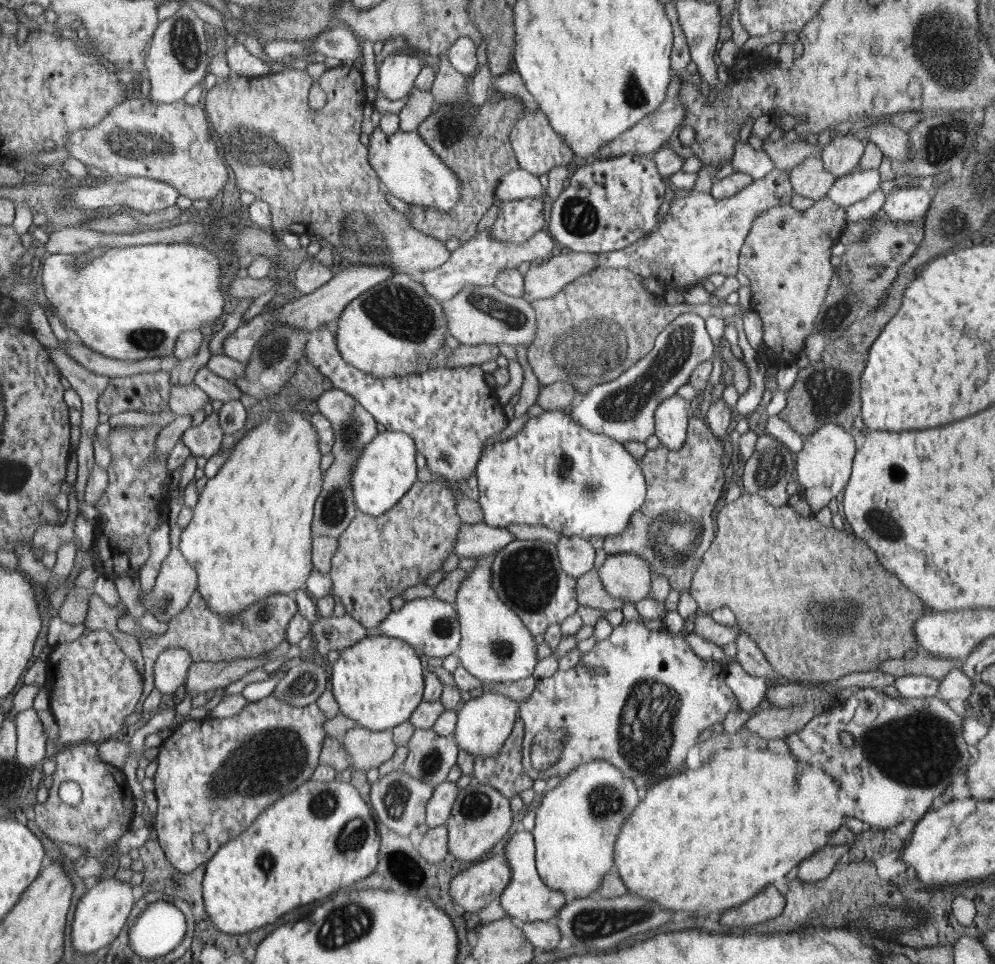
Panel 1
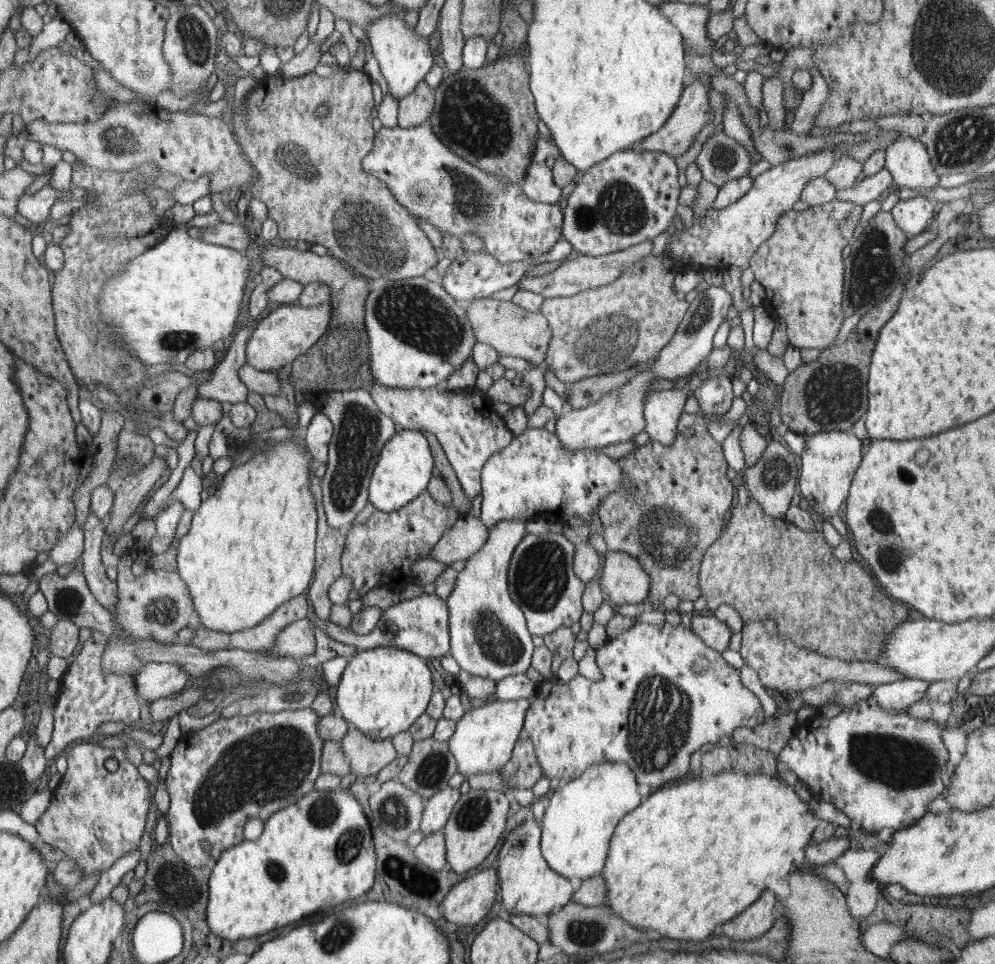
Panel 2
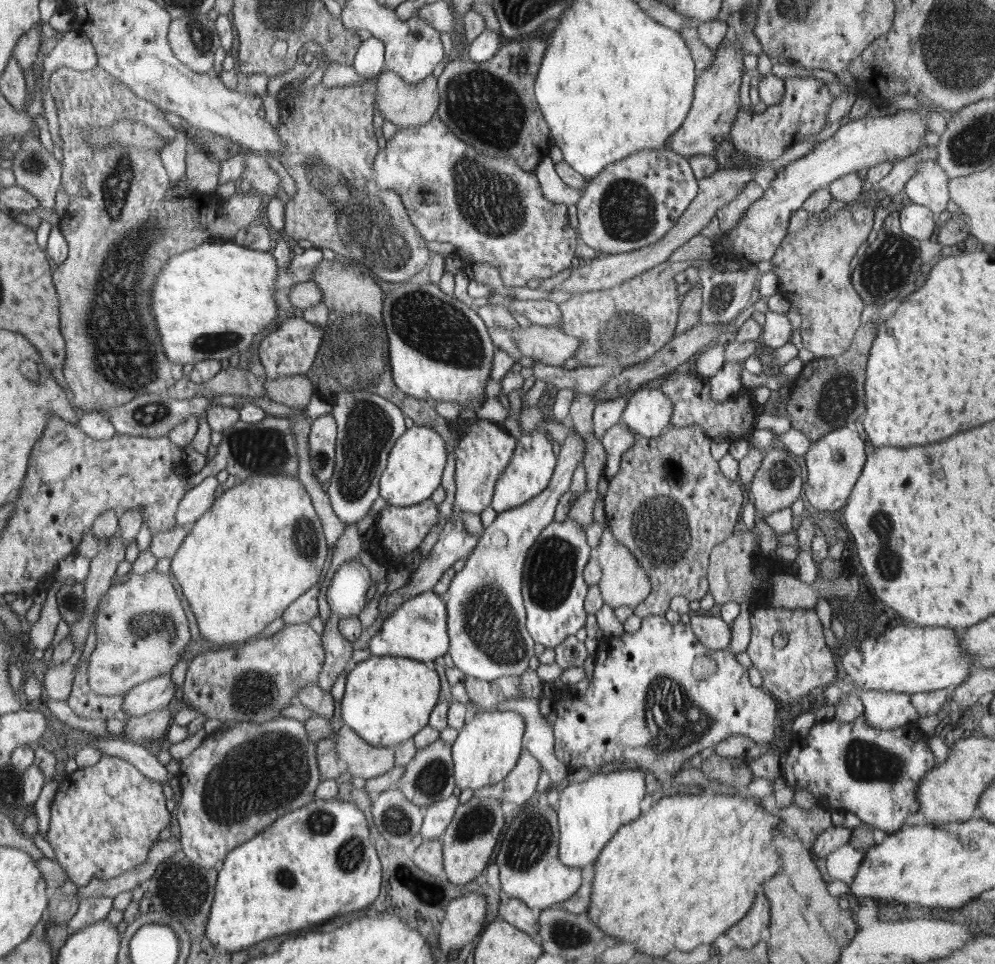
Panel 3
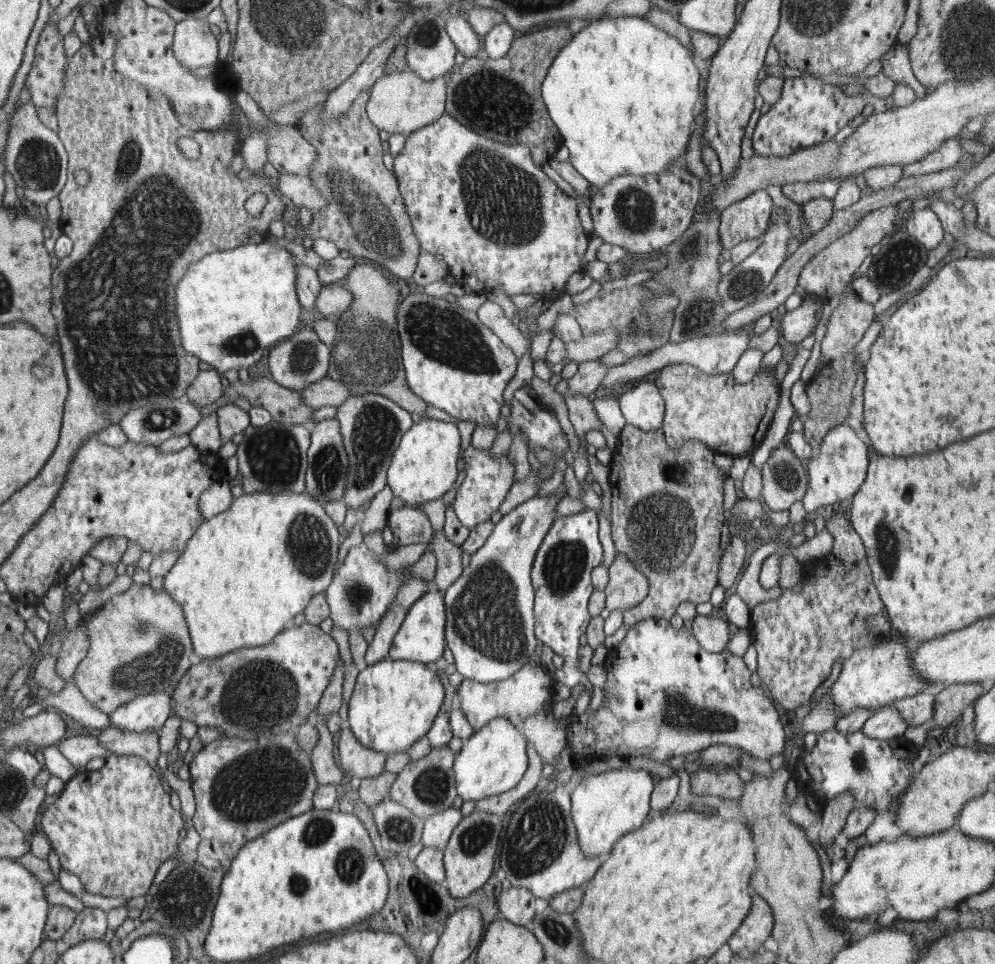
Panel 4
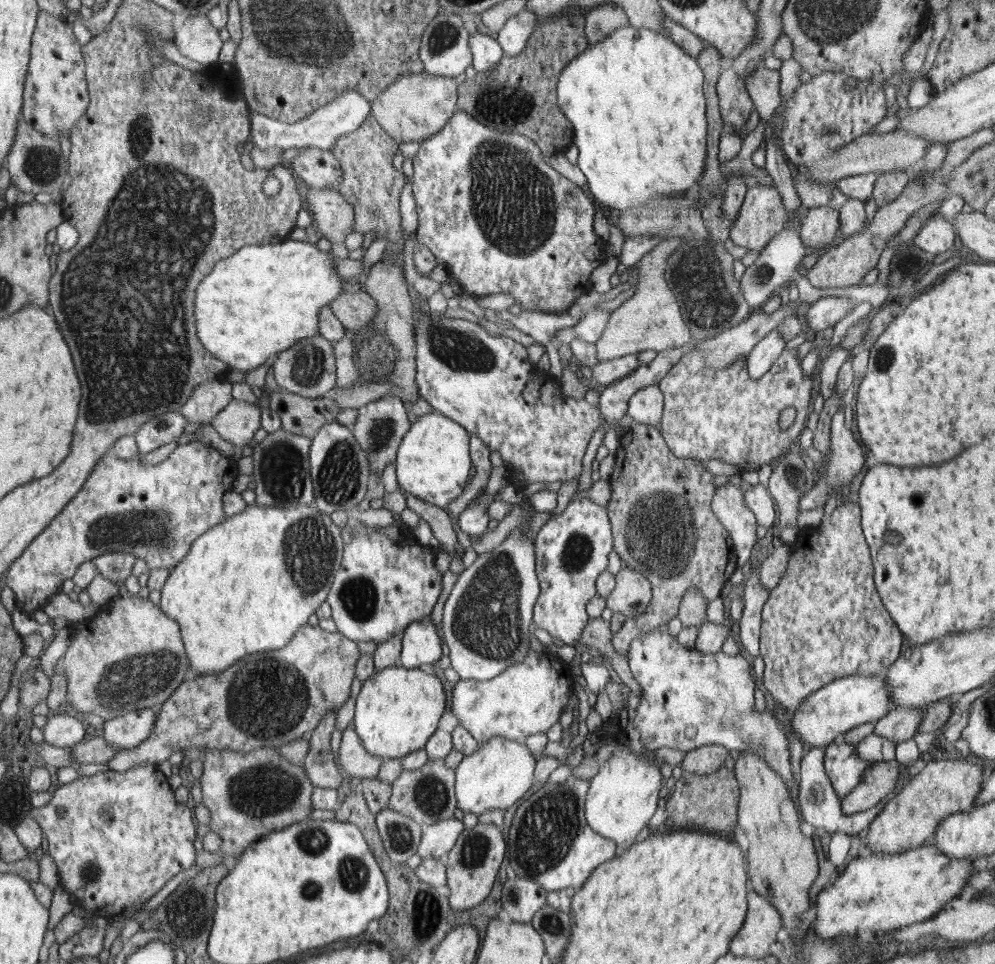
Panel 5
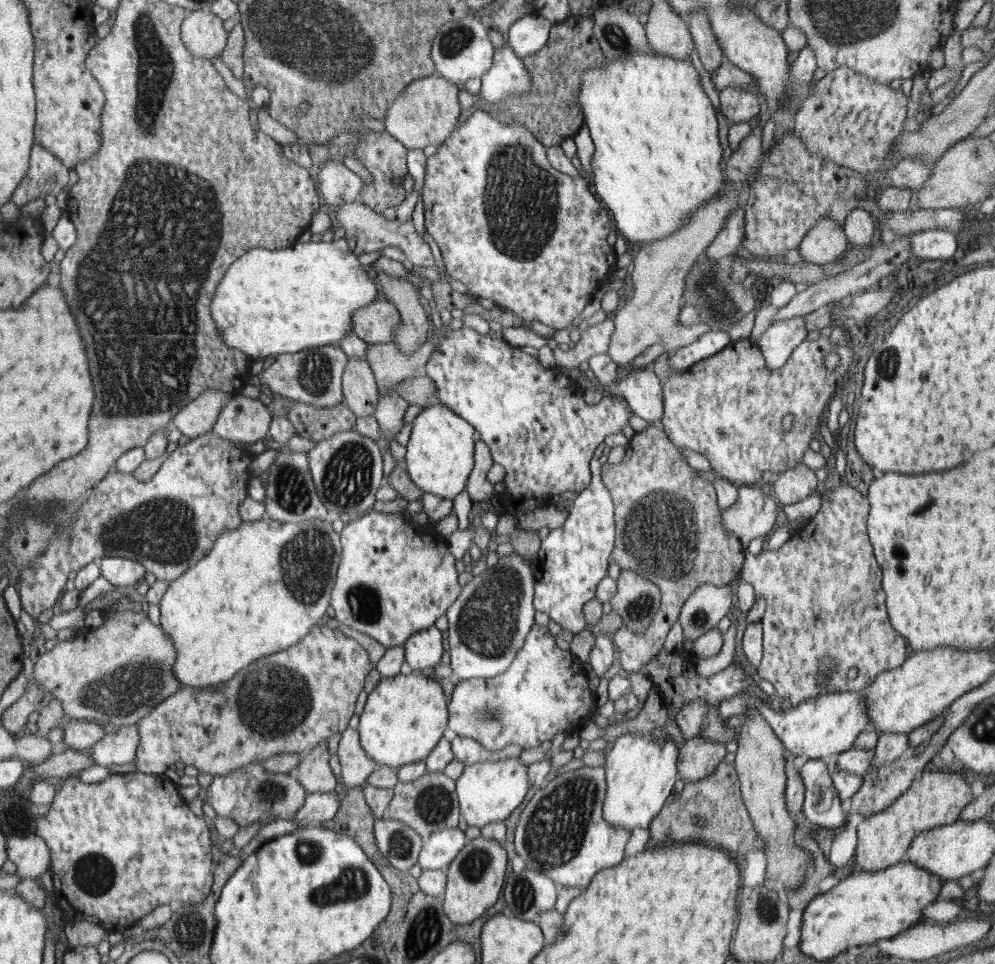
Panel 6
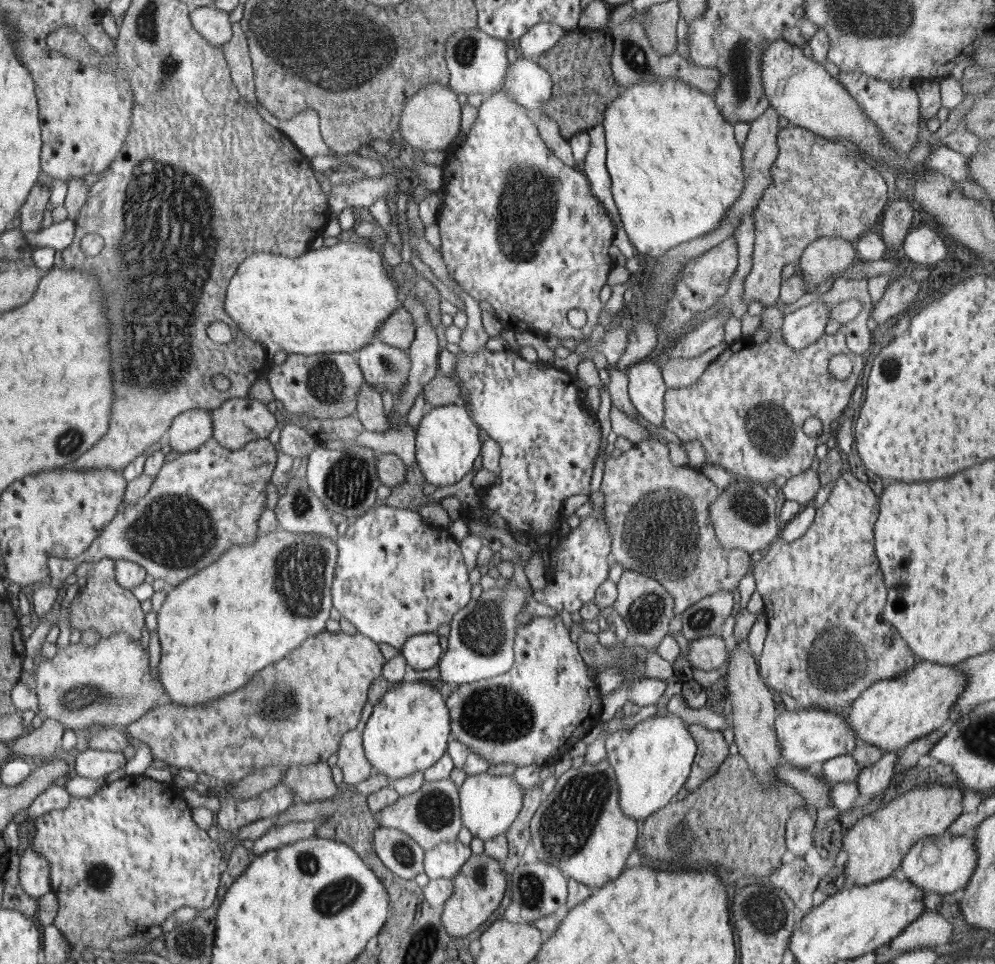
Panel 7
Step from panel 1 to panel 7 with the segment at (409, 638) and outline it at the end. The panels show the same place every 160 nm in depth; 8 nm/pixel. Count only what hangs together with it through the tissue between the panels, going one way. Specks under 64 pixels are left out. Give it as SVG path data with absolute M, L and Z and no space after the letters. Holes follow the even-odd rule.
M437 633L418 634L411 637L400 650L407 664L416 671L428 670L439 664L442 653Z

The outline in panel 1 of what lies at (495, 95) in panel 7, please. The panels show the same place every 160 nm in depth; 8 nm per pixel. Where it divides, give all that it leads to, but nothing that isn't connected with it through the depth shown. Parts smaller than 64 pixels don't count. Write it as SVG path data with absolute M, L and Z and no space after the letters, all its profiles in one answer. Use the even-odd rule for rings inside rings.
M376 127L368 135L370 167L377 171L386 192L406 202L411 207L422 206L448 211L454 208L461 197L461 182L455 172L427 146L416 131L395 131L386 135ZM541 198L496 199L494 204L498 206L499 215L489 227L489 235L498 242L505 240L522 244L547 225Z

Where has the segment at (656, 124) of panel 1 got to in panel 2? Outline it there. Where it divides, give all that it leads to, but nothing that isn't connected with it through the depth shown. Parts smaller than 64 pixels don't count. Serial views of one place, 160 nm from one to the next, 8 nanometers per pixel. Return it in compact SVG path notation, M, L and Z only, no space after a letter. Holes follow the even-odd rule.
M695 81L687 88L683 88L678 106L670 115L666 124L658 132L643 138L643 141L635 148L668 154L674 158L680 158L683 154L686 154L692 146L692 142L695 141L694 138L700 134L700 130L704 128L705 124L708 124L709 120L714 118L712 112L710 112L710 101L708 101L708 91L710 91L711 86L710 83L705 86L700 81Z

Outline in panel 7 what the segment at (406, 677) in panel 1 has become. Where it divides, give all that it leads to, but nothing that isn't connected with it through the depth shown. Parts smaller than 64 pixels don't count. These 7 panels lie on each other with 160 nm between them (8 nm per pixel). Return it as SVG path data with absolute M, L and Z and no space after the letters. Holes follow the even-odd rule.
M421 680L401 681L398 688L391 689L374 705L372 714L361 732L365 757L373 766L374 771L388 777L391 781L406 778L414 772L426 771L426 768L434 766L444 753L447 752L449 736L452 733L451 716L442 698L442 694L436 687L432 687Z

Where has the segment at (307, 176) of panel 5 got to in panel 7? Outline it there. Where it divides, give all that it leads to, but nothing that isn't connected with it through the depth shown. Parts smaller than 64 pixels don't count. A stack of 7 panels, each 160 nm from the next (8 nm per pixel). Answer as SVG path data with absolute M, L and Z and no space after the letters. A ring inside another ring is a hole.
M385 174L383 177L365 177L351 185L336 187L332 184L329 193L330 208L335 214L339 214L341 210L350 206L356 209L369 207L381 196L385 197L386 192L395 186L395 182L401 180Z

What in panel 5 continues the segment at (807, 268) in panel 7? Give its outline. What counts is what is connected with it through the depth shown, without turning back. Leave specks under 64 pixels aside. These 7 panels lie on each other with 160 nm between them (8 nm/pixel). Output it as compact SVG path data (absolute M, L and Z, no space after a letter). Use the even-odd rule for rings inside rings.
M814 206L801 218L799 236L809 250L821 250L841 239L839 228L839 210L831 206Z

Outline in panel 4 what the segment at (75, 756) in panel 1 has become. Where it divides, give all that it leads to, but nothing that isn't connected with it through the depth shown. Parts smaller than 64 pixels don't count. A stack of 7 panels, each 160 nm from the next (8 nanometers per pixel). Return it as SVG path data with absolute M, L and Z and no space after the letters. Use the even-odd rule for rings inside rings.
M111 753L100 770L78 772L63 788L54 802L41 810L40 824L59 856L61 867L78 876L86 891L100 896L148 897L155 888L152 880L160 864L179 851L180 830L184 818L180 810L170 806L170 794L160 782L158 773L148 761L136 755Z

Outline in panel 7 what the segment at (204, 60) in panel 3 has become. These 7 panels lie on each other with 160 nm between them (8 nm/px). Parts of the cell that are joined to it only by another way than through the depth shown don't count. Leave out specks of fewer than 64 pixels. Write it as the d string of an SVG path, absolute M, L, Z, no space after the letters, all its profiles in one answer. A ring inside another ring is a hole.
M200 7L192 13L193 28L206 38L206 42L214 46L224 46L232 36L233 28L230 28L228 13L219 10L218 7Z

